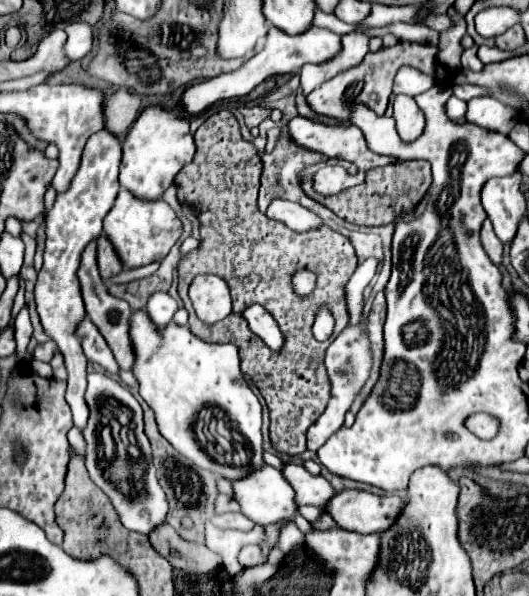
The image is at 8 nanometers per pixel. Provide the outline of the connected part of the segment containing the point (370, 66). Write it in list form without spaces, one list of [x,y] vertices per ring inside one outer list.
[[[399,41],[391,49],[381,49],[377,53],[367,53],[367,57],[361,65],[357,65],[353,69],[347,69],[347,71],[341,71],[339,75],[335,75],[333,79],[323,83],[315,91],[311,91],[307,95],[307,103],[315,113],[329,115],[337,121],[349,121],[349,117],[345,117],[345,107],[353,105],[353,103],[363,103],[371,111],[375,111],[377,115],[383,115],[388,107],[391,91],[393,91],[393,77],[395,77],[395,73],[401,65],[411,65],[411,67],[423,71],[423,73],[433,75],[437,83],[447,83],[445,81],[447,73],[443,71],[443,75],[441,75],[439,63],[435,61],[435,53],[437,53],[435,47],[421,45],[421,43],[409,43],[409,41]]]

